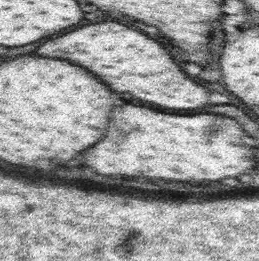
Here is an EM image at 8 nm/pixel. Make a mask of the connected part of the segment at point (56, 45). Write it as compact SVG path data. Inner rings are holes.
M116 21L86 25L70 35L50 39L44 45L40 45L34 51L34 55L56 57L80 65L90 73L94 73L100 81L110 85L112 91L130 93L134 99L156 105L160 109L182 111L182 109L196 109L208 103L210 93L202 85L194 83L184 71L180 71L180 67L174 63L174 59L166 53L166 49L158 41ZM66 57L82 57L82 59L66 59Z

